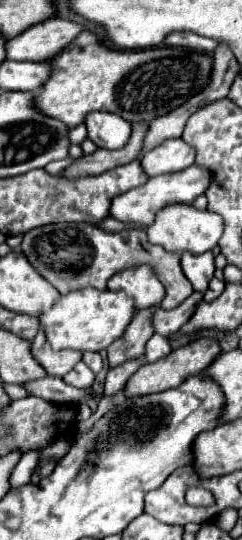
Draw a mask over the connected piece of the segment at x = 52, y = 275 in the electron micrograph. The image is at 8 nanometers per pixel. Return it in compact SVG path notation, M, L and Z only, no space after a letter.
M61 222L61 224L33 228L27 234L23 234L21 250L25 252L27 260L37 268L37 272L59 290L59 294L67 294L71 290L81 290L87 286L105 290L107 280L113 274L143 264L153 268L153 272L167 290L167 302L161 302L161 308L165 310L177 308L185 298L193 294L193 288L179 264L181 256L151 244L147 240L145 230L123 230L115 234L115 232L105 232L91 224Z

